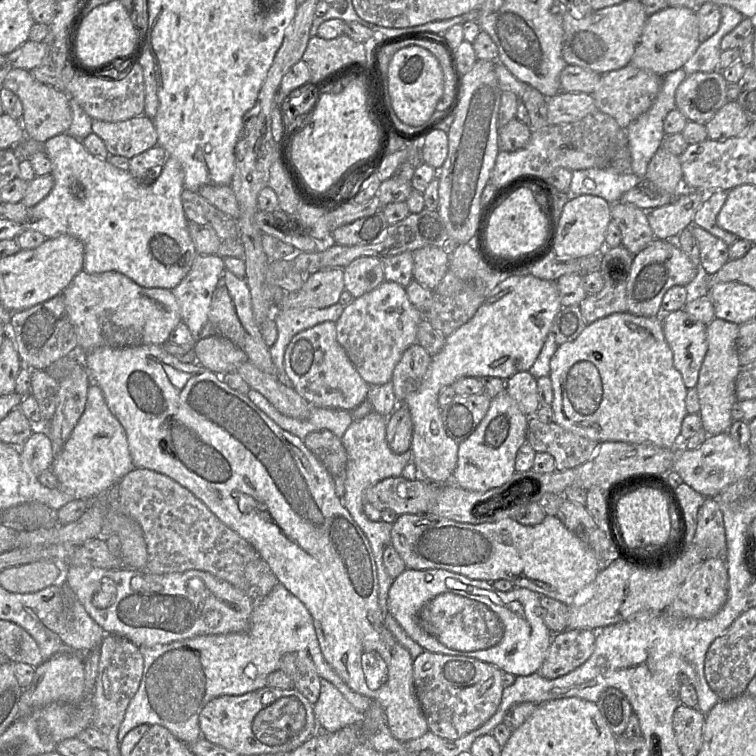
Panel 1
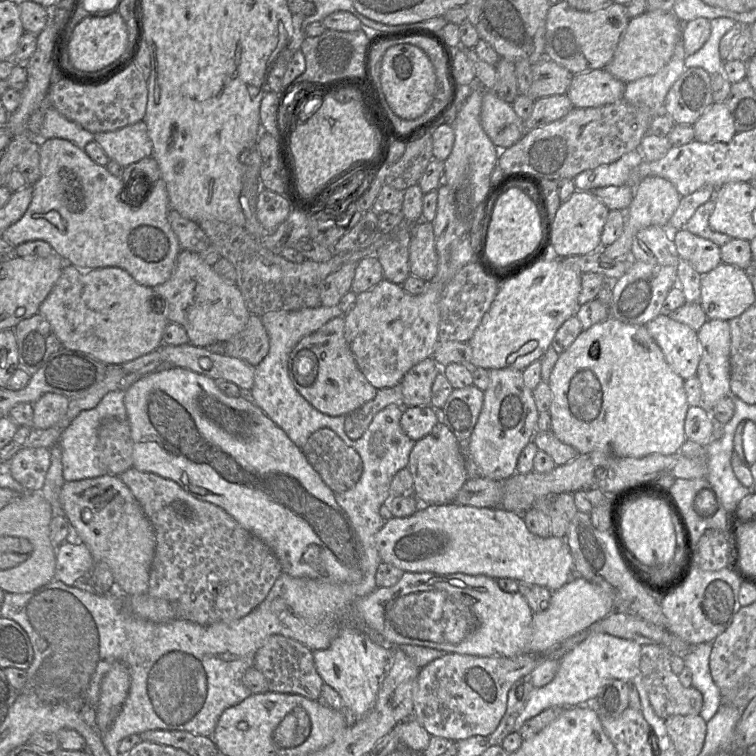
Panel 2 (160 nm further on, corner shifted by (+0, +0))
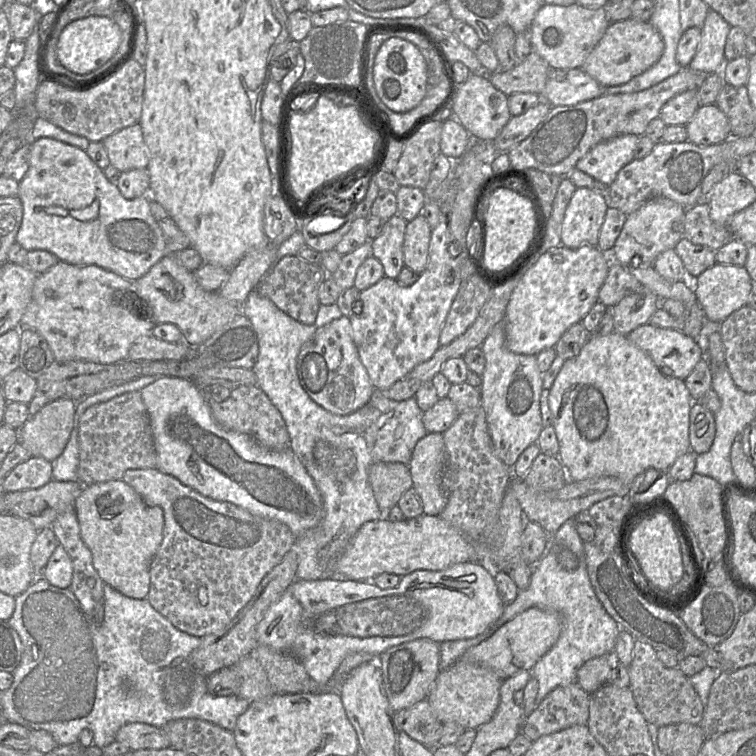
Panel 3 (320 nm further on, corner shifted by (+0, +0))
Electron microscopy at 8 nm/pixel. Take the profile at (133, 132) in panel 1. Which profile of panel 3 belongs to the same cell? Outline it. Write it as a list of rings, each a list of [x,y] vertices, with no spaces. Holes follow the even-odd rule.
[[[139,123],[123,128],[101,142],[108,154],[110,165],[120,172],[148,167],[149,154]]]

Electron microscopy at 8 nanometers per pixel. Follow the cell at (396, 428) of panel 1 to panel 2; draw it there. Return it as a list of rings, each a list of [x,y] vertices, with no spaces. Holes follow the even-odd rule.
[[[431,405],[404,407],[400,425],[410,439],[418,441],[428,435],[439,423],[439,410]]]

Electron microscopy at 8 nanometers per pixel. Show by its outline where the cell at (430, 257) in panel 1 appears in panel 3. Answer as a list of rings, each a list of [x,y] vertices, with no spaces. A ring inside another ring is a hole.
[[[419,214],[407,222],[403,242],[404,266],[420,275],[428,263],[431,228],[426,218]]]

